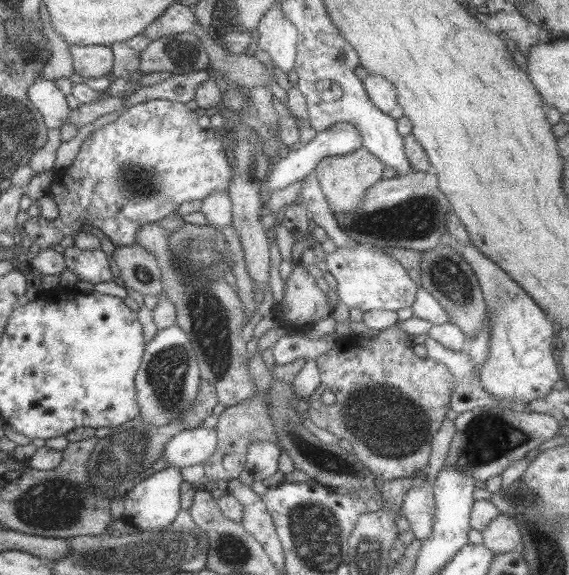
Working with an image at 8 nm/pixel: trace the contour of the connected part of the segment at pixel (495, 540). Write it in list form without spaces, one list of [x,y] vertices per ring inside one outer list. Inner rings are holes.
[[[498,513],[481,532],[484,548],[493,554],[517,552],[525,554],[519,526],[512,517]]]

